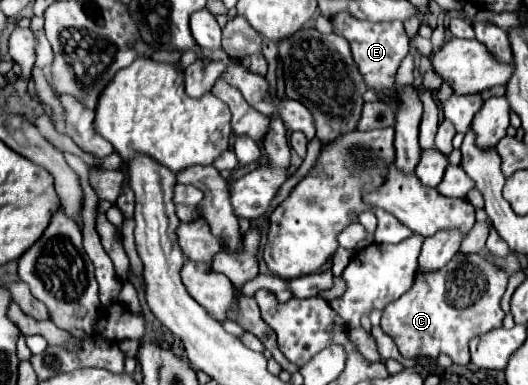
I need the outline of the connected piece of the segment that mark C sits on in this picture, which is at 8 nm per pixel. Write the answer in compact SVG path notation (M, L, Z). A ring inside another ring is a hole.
M455 254L445 268L417 276L409 292L385 306L381 328L393 338L403 358L447 354L455 364L469 364L469 340L479 332L501 326L503 310L499 300L507 288L509 276L489 264L481 254Z

